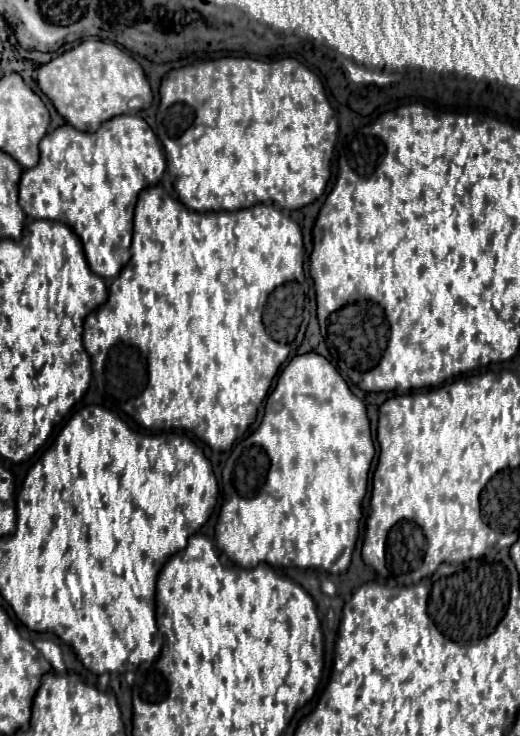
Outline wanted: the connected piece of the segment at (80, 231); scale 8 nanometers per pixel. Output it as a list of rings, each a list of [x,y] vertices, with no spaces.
[[[118,115],[102,123],[96,133],[82,133],[72,125],[64,125],[42,139],[38,165],[22,173],[20,207],[32,219],[52,219],[68,225],[80,237],[90,269],[104,279],[116,279],[132,257],[130,241],[136,199],[144,187],[158,185],[164,171],[166,157],[162,147],[154,131],[138,115]]]

